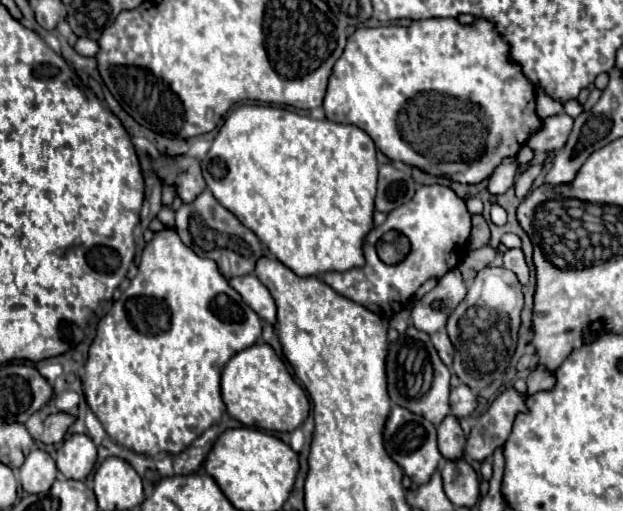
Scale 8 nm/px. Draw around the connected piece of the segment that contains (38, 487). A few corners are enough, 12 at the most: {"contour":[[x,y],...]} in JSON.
{"contour":[[32,449],[20,467],[26,493],[48,493],[56,461]]}

